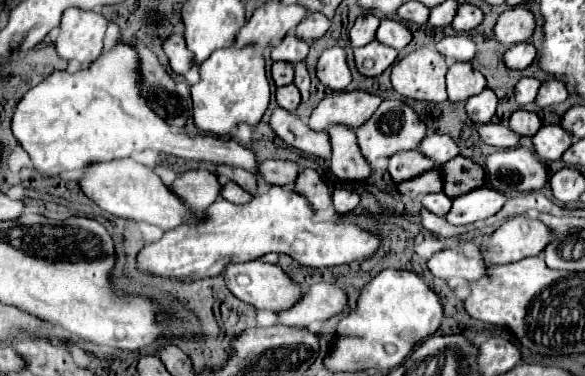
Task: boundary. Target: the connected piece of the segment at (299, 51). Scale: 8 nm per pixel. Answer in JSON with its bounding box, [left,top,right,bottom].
[271,34,309,64]

